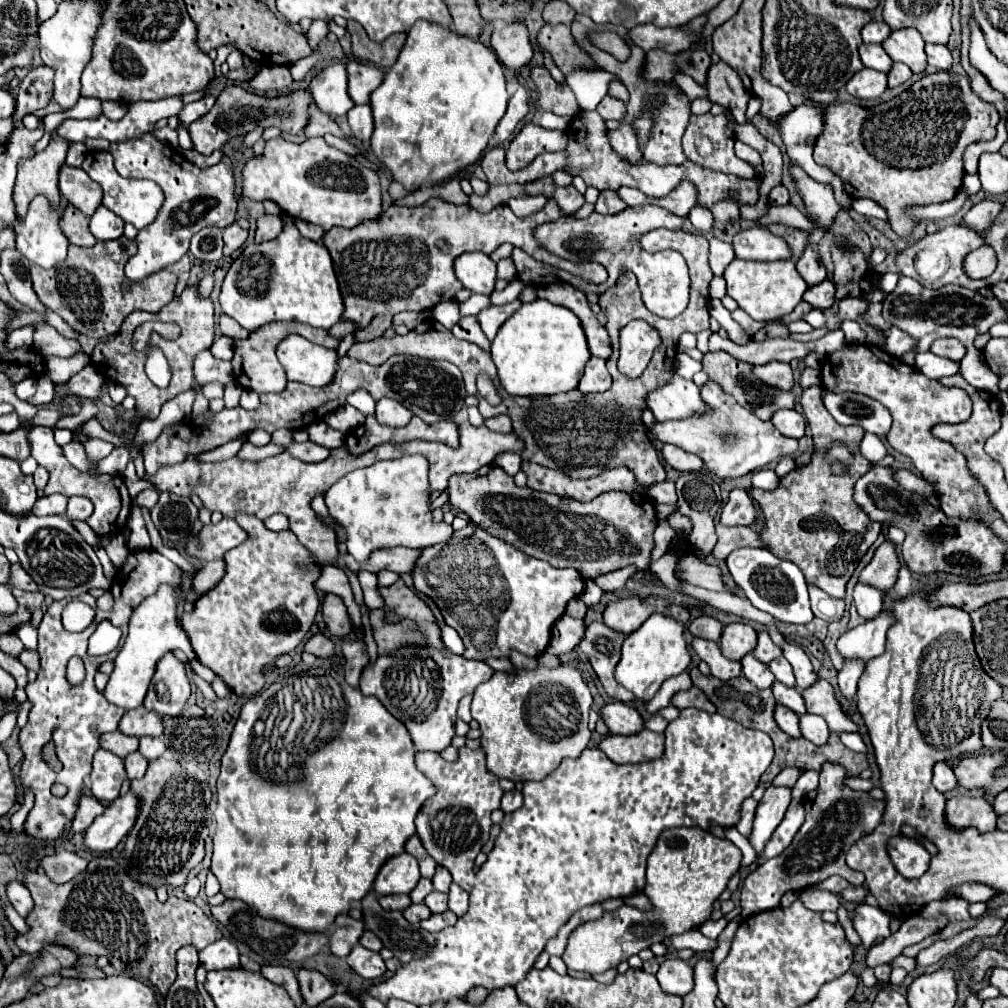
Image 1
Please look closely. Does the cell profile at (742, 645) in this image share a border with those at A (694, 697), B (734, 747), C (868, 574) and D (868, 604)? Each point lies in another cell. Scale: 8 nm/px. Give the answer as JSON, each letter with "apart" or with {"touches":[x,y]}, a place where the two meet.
{"A":"apart","B":"apart","C":"apart","D":"apart"}

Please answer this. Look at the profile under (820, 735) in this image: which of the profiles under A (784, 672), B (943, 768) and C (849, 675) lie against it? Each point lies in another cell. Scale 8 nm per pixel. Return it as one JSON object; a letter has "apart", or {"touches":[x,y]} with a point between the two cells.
{"A":"apart","B":"apart","C":"apart"}

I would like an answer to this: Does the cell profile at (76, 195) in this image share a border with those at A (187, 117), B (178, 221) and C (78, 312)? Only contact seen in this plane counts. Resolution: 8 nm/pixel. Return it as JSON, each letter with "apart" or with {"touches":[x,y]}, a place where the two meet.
{"A":"apart","B":"apart","C":"apart"}

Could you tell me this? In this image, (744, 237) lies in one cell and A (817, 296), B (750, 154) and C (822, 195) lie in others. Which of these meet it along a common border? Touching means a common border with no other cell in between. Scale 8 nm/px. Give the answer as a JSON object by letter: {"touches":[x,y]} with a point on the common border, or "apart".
{"A":"apart","B":"apart","C":"apart"}

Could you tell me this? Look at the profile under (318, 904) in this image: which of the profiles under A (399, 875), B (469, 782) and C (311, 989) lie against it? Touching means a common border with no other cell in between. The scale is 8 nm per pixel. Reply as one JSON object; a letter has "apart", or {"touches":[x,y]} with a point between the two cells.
{"A":{"touches":[383,864]},"B":{"touches":[429,797]},"C":"apart"}

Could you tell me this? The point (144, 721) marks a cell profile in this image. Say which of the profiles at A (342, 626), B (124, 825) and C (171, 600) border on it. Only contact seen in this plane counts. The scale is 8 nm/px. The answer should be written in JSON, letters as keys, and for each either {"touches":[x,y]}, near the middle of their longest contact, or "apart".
{"A":"apart","B":"apart","C":{"touches":[133,708]}}

